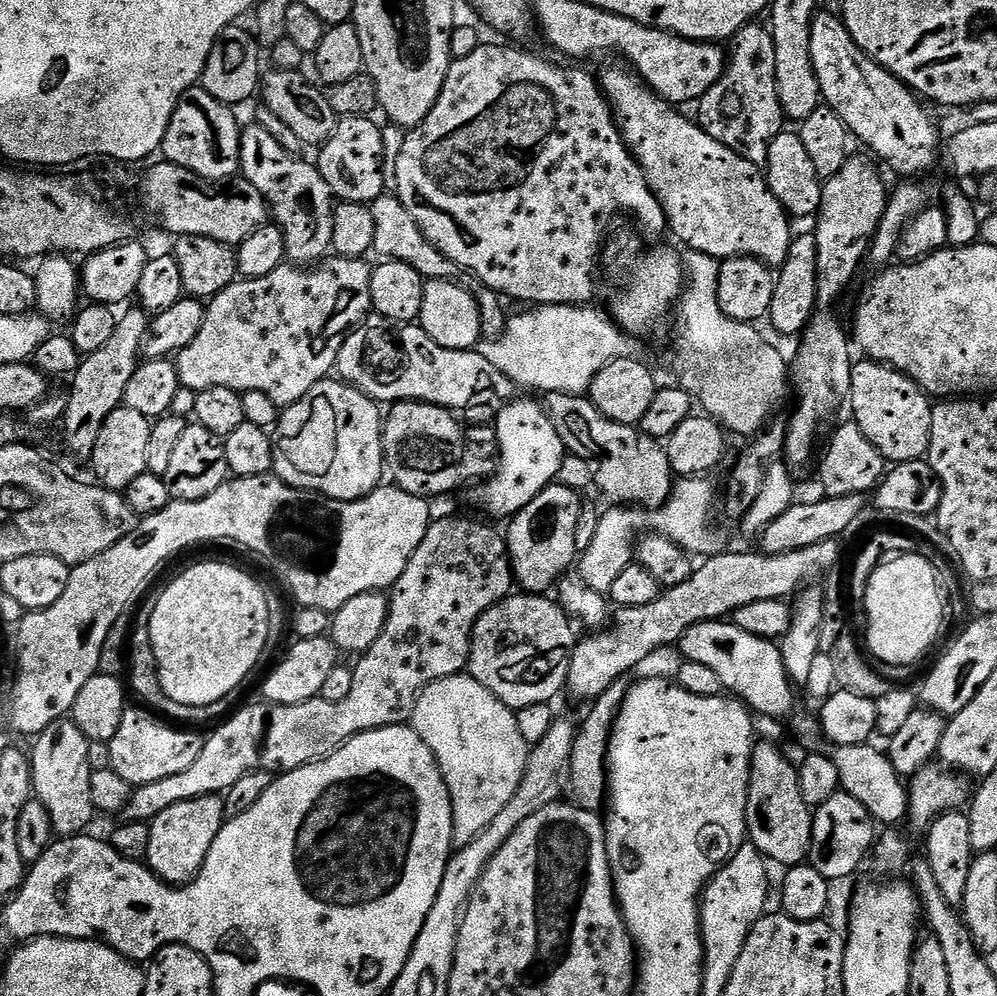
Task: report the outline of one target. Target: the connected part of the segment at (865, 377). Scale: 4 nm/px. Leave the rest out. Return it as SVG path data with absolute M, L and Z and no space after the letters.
M872 360L853 363L850 401L856 411L855 423L860 425L866 438L884 455L885 461L893 465L923 460L928 455L933 405L928 404L926 392L925 396L910 377L884 364L875 364Z

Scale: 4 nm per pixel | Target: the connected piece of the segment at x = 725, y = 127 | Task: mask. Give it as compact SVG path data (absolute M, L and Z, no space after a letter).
M760 22L745 25L734 40L736 53L733 56L731 53L722 78L718 78L716 85L702 98L703 123L707 131L717 137L727 138L737 145L744 144L743 151L749 160L764 162L768 158L768 147L781 135L780 120L784 116L780 91L776 88L776 63L770 60L775 57L776 45L771 31L765 25L763 28Z

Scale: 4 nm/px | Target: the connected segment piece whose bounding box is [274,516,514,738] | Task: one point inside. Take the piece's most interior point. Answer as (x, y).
(461, 569)

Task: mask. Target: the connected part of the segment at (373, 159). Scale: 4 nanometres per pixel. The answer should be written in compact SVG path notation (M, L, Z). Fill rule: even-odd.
M378 125L356 128L353 132L348 128L340 128L337 132L335 129L334 135L323 145L322 151L324 176L341 201L372 202L368 200L381 199L379 196L384 192L384 136Z

